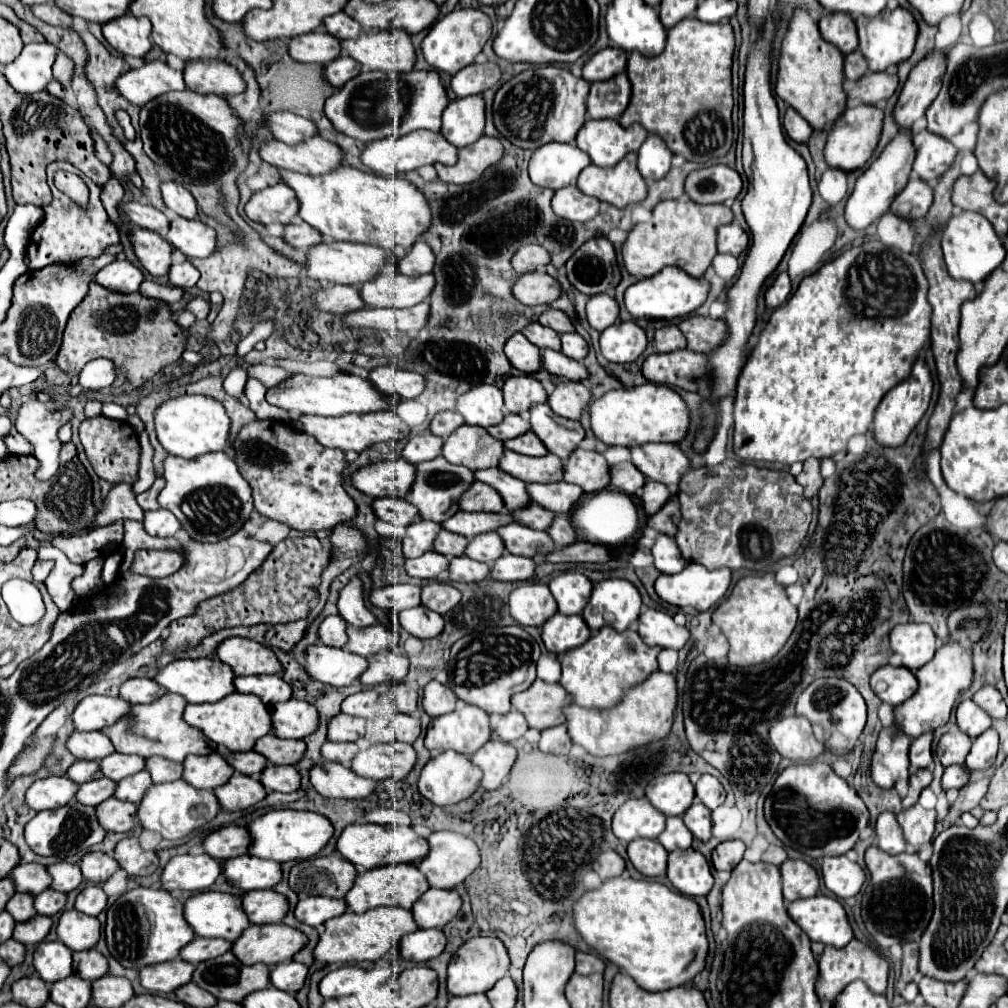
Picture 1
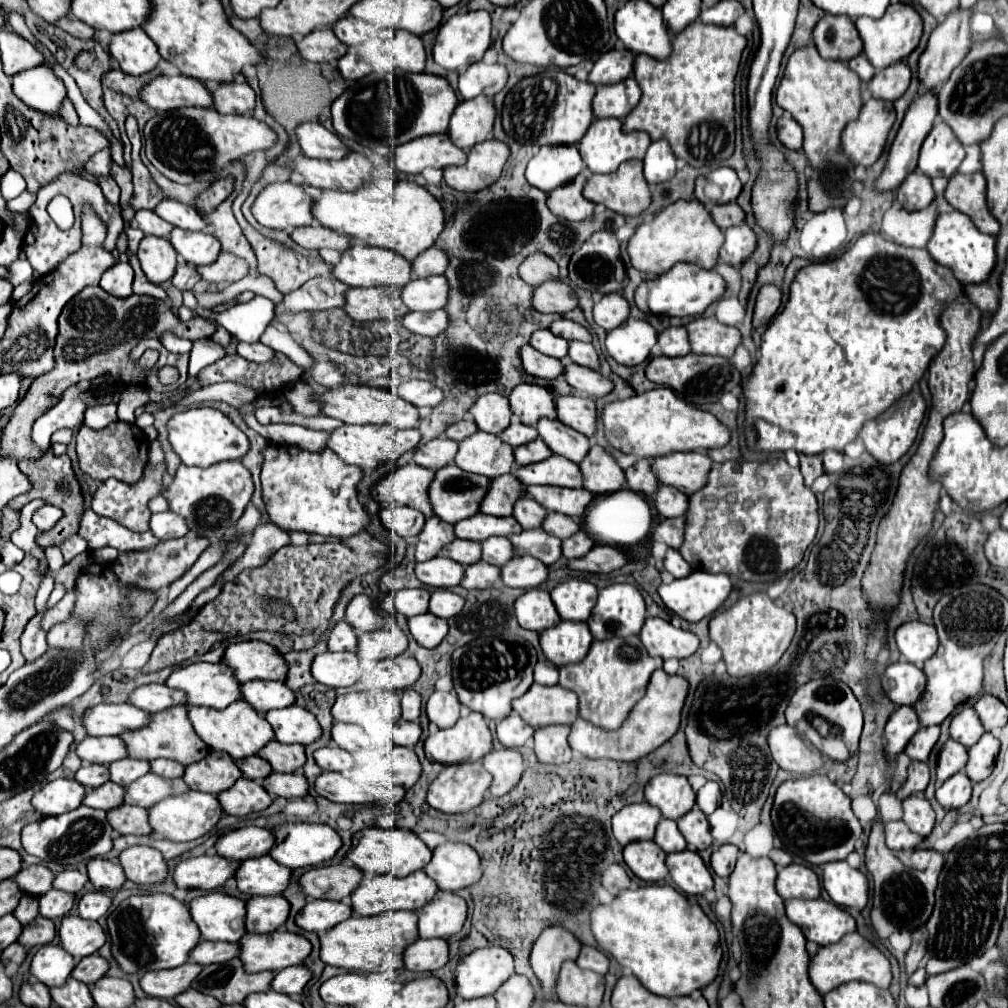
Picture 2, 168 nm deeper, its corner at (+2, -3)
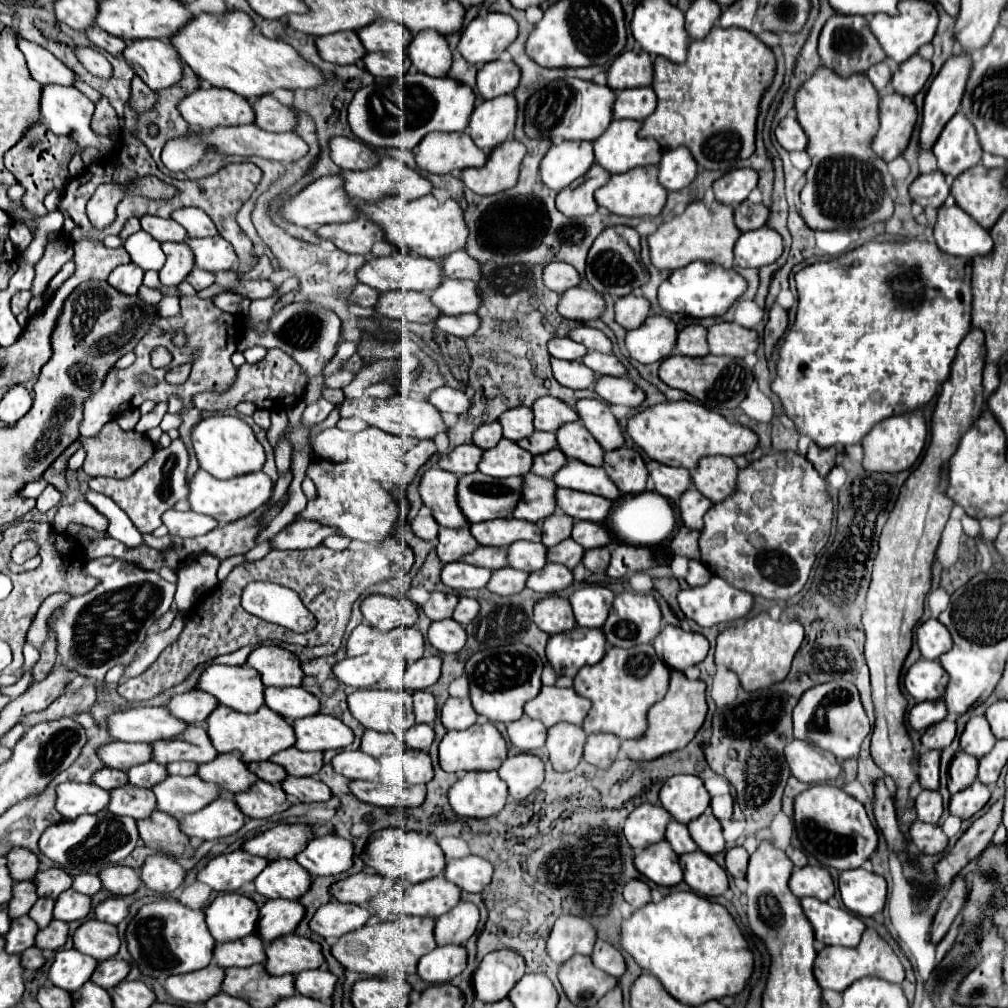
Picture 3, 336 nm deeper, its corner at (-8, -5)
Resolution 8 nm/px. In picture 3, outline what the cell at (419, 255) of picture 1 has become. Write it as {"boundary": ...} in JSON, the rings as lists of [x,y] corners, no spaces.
{"boundary":[[[457,250],[449,256],[445,256],[441,262],[441,270],[443,270],[445,278],[477,280],[481,276],[477,260],[473,260],[469,254],[465,254],[465,250]]]}

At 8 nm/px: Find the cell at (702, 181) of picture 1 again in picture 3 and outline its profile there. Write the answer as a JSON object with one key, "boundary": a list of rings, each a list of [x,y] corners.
{"boundary":[[[737,168],[715,180],[713,192],[715,200],[719,200],[721,204],[737,206],[749,196],[749,192],[755,186],[757,186],[757,172],[751,168]]]}

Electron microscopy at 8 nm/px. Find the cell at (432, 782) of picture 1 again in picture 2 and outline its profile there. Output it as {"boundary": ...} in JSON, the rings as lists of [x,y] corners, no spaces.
{"boundary":[[[481,762],[445,766],[429,786],[429,804],[445,814],[459,814],[477,808],[491,786],[491,774]]]}

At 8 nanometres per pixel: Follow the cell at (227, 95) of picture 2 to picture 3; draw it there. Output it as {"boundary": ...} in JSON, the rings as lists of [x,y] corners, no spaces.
{"boundary":[[[269,94],[253,100],[251,108],[253,108],[253,114],[255,114],[255,124],[263,130],[287,132],[287,130],[293,130],[295,124],[297,124],[295,112],[289,106],[283,106],[281,102],[277,102]]]}

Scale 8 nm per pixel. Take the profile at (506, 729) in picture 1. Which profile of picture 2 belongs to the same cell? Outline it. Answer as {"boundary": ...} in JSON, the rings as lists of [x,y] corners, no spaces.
{"boundary":[[[517,712],[497,722],[497,738],[505,748],[519,748],[533,736],[533,730]]]}

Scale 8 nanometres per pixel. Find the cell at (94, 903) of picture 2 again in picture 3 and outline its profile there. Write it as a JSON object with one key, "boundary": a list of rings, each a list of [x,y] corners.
{"boundary":[[[111,896],[107,900],[103,900],[97,908],[95,908],[95,918],[101,922],[109,922],[109,924],[119,924],[129,912],[127,900],[119,898],[119,896]]]}

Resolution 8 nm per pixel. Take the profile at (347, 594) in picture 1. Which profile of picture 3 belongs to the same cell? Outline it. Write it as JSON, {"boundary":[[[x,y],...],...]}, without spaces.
{"boundary":[[[367,596],[361,602],[361,614],[365,622],[377,630],[393,630],[397,626],[417,624],[417,606],[409,598],[391,596]]]}

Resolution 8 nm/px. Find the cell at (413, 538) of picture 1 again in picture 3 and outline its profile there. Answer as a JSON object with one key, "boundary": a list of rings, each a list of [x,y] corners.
{"boundary":[[[441,528],[437,556],[443,564],[461,560],[461,556],[473,552],[477,548],[477,540],[471,536],[469,528]]]}

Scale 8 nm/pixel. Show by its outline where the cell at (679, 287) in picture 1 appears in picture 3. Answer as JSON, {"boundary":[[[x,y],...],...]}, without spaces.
{"boundary":[[[691,262],[685,268],[677,268],[671,276],[659,286],[659,306],[665,312],[679,312],[691,318],[707,318],[707,316],[723,316],[729,306],[747,290],[747,282],[735,270],[725,270],[717,264]]]}

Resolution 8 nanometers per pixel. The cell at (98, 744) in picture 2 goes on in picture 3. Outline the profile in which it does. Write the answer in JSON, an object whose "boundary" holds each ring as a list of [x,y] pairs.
{"boundary":[[[109,742],[97,750],[97,756],[109,768],[129,770],[129,766],[143,764],[151,760],[149,744],[125,744],[125,742]]]}

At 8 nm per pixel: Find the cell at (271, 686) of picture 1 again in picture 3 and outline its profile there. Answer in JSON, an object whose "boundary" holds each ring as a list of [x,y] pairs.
{"boundary":[[[277,686],[265,688],[265,704],[289,722],[293,722],[295,718],[303,718],[303,716],[319,712],[317,698],[301,686],[297,686],[297,688],[277,688]]]}

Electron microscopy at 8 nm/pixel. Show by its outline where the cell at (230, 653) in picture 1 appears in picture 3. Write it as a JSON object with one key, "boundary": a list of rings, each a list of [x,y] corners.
{"boundary":[[[259,646],[247,658],[249,668],[261,674],[265,686],[301,686],[303,670],[299,658],[279,646]]]}

